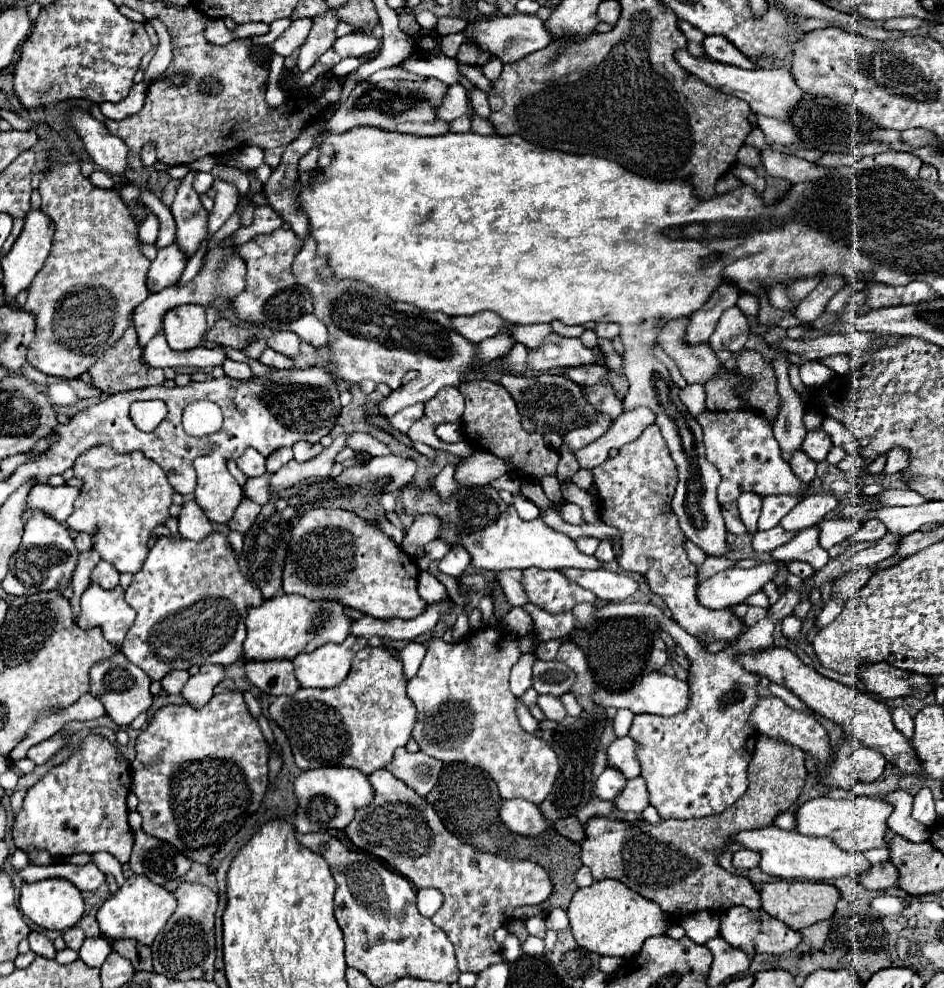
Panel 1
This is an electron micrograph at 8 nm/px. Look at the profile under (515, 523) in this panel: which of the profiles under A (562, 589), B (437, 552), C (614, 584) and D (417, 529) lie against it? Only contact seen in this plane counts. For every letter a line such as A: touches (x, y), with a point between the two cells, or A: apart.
A: touches (541, 568)
B: touches (444, 540)
C: touches (581, 568)
D: touches (434, 514)

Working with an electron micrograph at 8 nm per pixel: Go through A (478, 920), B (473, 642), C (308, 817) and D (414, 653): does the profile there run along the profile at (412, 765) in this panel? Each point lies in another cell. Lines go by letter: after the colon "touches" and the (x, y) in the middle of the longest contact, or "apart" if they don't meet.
A: touches (405, 784)
B: touches (431, 756)
C: apart
D: apart

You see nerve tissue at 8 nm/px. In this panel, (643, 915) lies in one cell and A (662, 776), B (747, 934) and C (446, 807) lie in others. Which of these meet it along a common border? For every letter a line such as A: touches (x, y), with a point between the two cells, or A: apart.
A: apart
B: apart
C: touches (572, 897)

